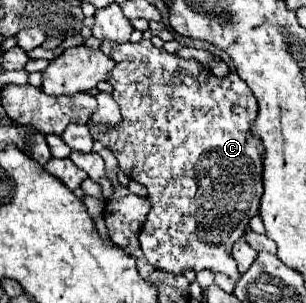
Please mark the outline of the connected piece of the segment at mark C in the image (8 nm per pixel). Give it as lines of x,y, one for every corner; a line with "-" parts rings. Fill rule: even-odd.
103,41
101,43
101,51
105,55
109,55
113,61
115,61
115,67
109,71
109,77
107,77
107,83
111,83
113,87
113,99
117,101
119,109
121,109
121,123
115,125
115,127
101,127
101,125
91,125
89,131
91,131
91,137
95,141
99,141
103,147
111,149
113,155
117,157
119,161
119,167
121,171
147,187
149,195
147,199
151,201
151,211
147,215
147,223
143,225
143,231
141,231
141,251
145,255
145,259
155,267
155,269
161,269
161,271
169,271
169,273
175,273
175,275
181,275
183,271
187,269
193,269
193,271
203,271
203,269
209,269
213,273
225,273
229,275
233,281
237,281
239,271
237,271
237,265
231,257
231,247
233,243
245,233
247,225
249,225
249,219
255,217
259,213
259,199
261,199
261,193
263,193
263,153
261,153
261,141
251,137
251,123
255,121
257,117
257,101
251,93
251,89
245,85
245,81
233,71
229,69
229,75
227,77
215,77
213,73
209,73
207,69
203,69
197,61
193,59
181,59
173,53
167,53
165,49
157,49
153,47
151,41
139,41
139,43
123,43
123,45
117,45
113,41

